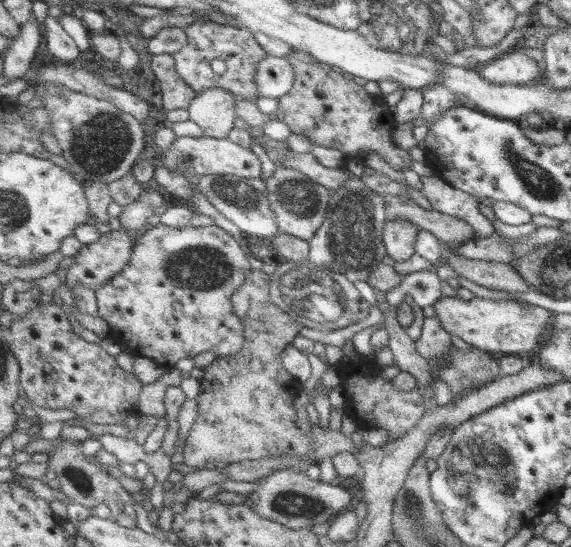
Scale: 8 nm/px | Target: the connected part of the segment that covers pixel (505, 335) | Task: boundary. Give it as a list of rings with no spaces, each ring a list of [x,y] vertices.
[[[457,296],[440,297],[433,307],[436,311],[435,316],[448,334],[458,336],[467,344],[482,348],[495,356],[533,355],[546,339],[551,328],[551,314],[554,313],[526,302],[522,305],[515,300],[488,300],[480,297],[470,300]]]

